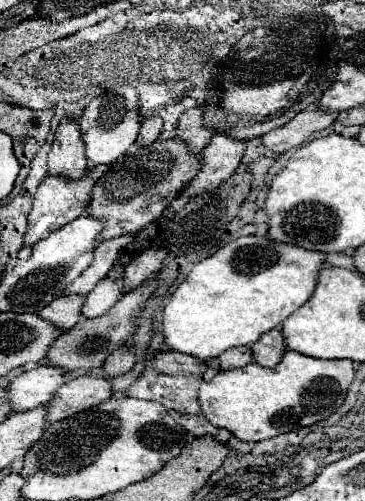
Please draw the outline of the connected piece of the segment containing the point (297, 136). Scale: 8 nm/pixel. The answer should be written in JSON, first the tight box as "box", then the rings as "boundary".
{"box":[261,108,339,154],"boundary":[[[307,108],[307,110],[299,112],[285,126],[281,126],[281,128],[265,134],[261,138],[263,140],[263,146],[269,148],[271,152],[285,154],[287,150],[297,148],[303,142],[307,142],[313,132],[319,132],[319,130],[329,128],[337,120],[337,116],[339,114],[329,114],[329,112],[323,112],[323,110]]]}

